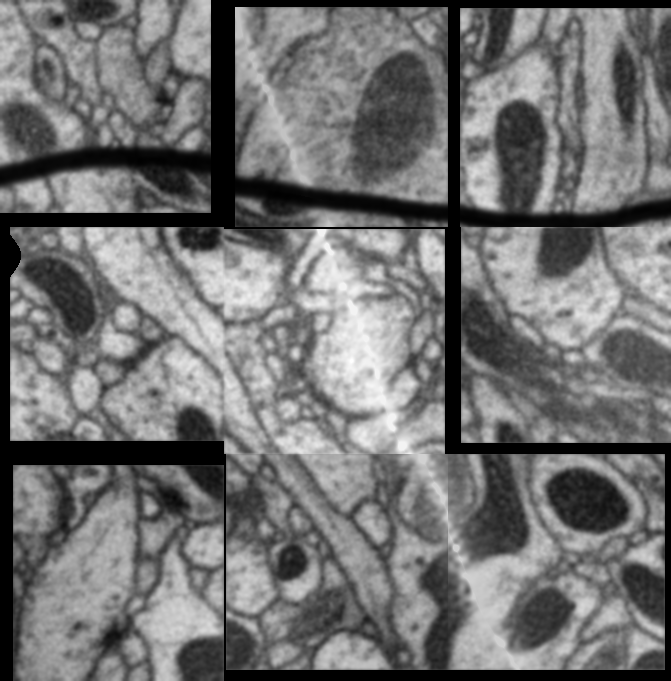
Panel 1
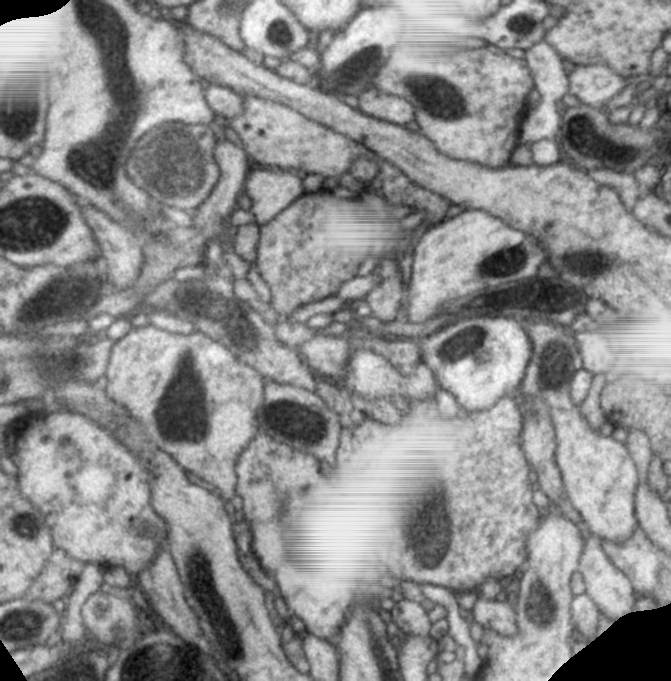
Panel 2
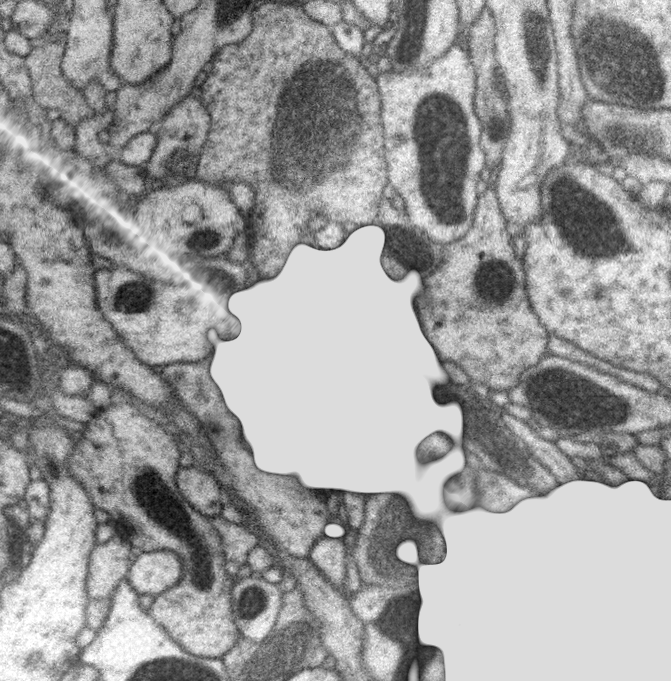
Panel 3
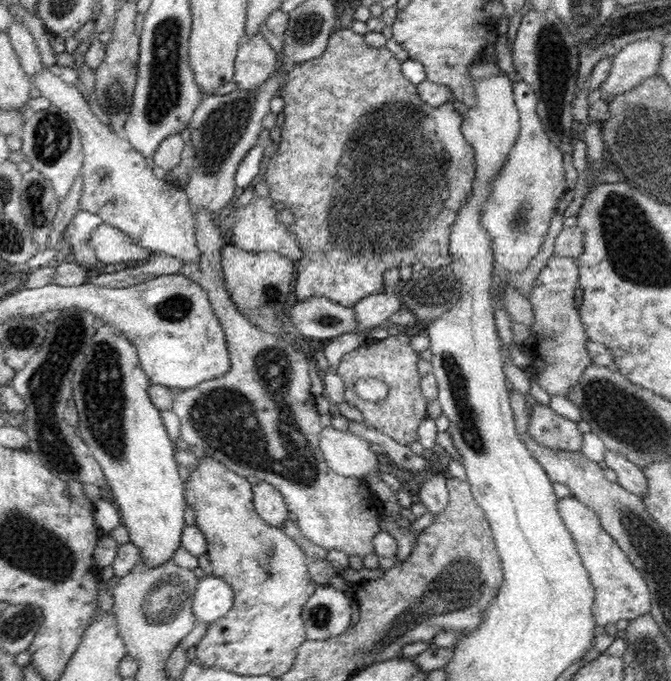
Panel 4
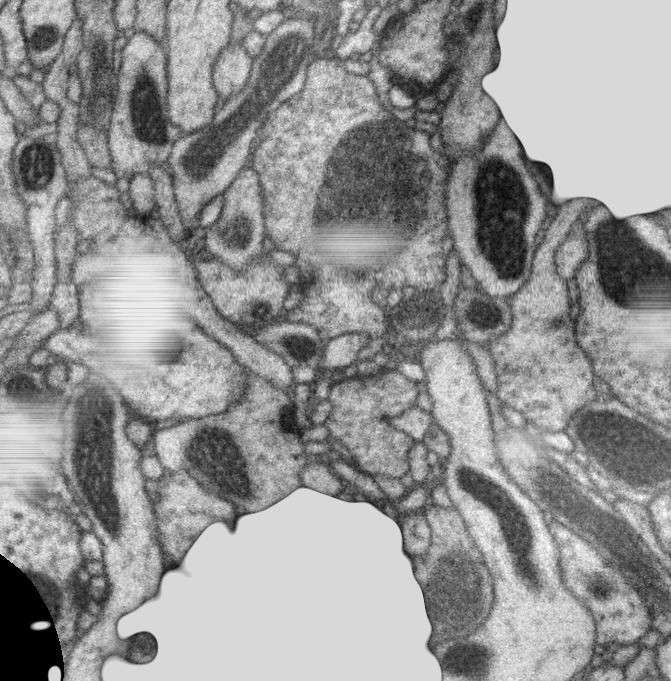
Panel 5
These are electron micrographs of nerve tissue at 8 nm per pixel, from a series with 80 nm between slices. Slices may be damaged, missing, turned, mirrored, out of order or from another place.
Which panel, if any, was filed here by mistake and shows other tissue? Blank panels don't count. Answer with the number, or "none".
none

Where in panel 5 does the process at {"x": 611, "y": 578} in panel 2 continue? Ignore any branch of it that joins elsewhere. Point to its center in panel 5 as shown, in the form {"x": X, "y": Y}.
{"x": 233, "y": 69}

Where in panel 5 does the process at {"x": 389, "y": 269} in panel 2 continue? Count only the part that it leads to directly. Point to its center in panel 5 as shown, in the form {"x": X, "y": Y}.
{"x": 341, "y": 353}

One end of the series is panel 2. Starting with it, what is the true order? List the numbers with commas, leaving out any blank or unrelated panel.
2, 1, 3, 5, 4

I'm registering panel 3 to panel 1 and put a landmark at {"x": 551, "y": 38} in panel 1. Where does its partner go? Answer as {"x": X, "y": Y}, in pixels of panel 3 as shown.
{"x": 466, "y": 31}

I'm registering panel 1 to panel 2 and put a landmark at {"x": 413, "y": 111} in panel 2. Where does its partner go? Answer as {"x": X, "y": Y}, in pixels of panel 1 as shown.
{"x": 215, "y": 428}

